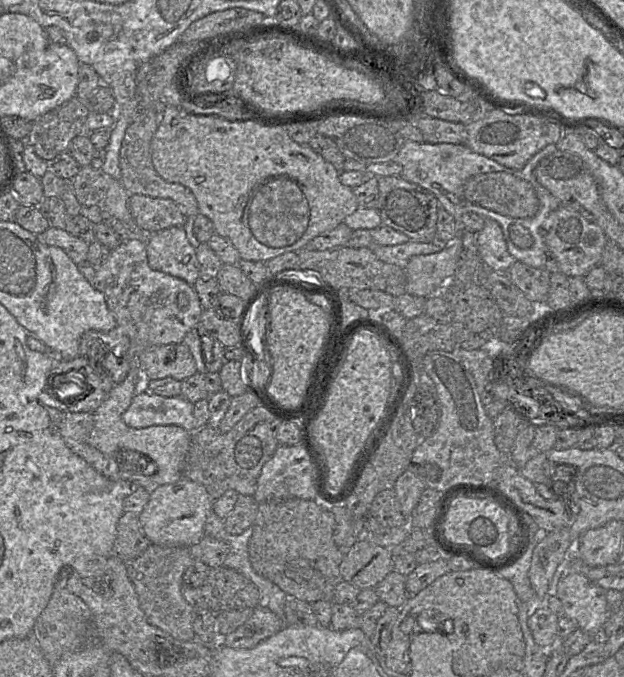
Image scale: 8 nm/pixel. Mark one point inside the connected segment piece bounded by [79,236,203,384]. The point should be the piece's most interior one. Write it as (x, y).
(151, 308)

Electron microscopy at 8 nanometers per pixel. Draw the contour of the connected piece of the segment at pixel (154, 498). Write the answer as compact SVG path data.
M181 477L172 484L150 490L149 500L139 515L141 530L150 544L190 547L204 536L205 523L212 513L212 504L213 500L201 484Z

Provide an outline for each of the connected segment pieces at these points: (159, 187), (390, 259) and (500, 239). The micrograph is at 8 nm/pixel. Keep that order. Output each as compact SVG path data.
M138 110L127 127L119 153L120 182L129 195L140 194L152 198L171 199L185 212L186 216L196 216L198 204L193 193L179 183L164 180L153 166L150 144L159 125L159 118L160 115L153 110Z
M437 240L429 243L409 241L397 245L374 245L375 255L386 263L391 263L405 269L410 258L415 255L432 254L446 247L445 241Z
M486 219L484 227L477 233L477 251L485 266L492 271L507 272L516 259L509 253L500 224Z

